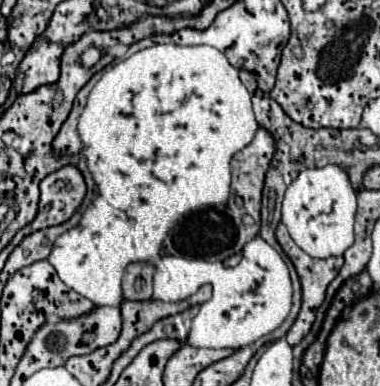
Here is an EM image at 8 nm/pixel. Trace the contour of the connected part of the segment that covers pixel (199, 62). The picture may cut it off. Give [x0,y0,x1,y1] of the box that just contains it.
[47,44,259,306]

